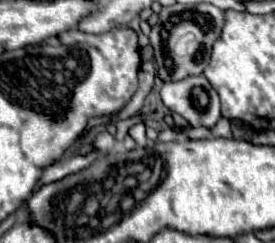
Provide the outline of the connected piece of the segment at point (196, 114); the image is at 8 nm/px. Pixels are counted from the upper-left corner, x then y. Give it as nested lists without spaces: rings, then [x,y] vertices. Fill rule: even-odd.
[[[193,76],[181,82],[163,84],[161,100],[171,112],[183,116],[193,128],[213,128],[221,118],[219,96],[205,76]]]

